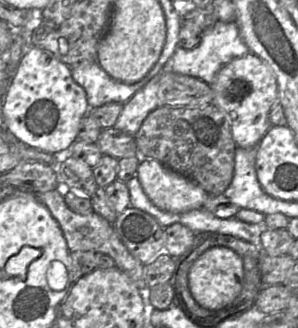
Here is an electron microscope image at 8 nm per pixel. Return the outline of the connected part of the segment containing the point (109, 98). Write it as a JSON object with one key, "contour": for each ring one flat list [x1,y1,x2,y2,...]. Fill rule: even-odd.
{"contour":[[97,61,82,62,70,67,74,80,86,91,90,108,107,103,124,104,150,80,146,75,134,84,120,82,112,78]]}

